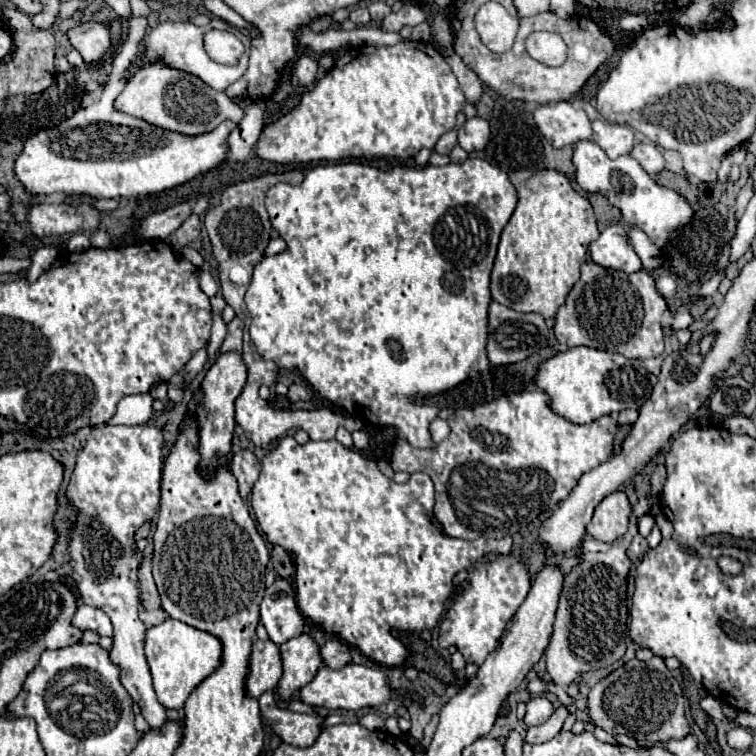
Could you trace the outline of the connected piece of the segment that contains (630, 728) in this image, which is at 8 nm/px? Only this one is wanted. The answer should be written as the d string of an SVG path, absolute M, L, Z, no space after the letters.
M653 656L649 662L629 660L597 682L587 698L589 718L595 726L609 734L635 738L639 746L653 746L673 738L683 738L691 732L685 718L685 700L679 682L667 670L663 658Z

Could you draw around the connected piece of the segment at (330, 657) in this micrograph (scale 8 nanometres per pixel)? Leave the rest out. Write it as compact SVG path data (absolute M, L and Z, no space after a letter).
M333 638L321 646L321 658L329 668L339 670L351 662L351 650L343 640Z

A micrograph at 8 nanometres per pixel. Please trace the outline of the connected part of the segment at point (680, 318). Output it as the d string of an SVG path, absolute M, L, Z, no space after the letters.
M683 308L683 310L679 310L679 312L675 314L671 328L677 328L677 330L679 330L679 328L687 328L691 322L693 322L693 316Z

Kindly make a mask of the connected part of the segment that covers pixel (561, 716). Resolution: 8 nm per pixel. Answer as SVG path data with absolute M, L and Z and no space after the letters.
M561 704L561 706L553 712L553 716L551 716L547 722L543 722L541 726L529 728L525 740L527 740L529 744L549 742L551 738L555 738L555 736L561 732L561 726L563 726L563 722L565 722L567 716L569 716L569 708L567 708L565 704Z

